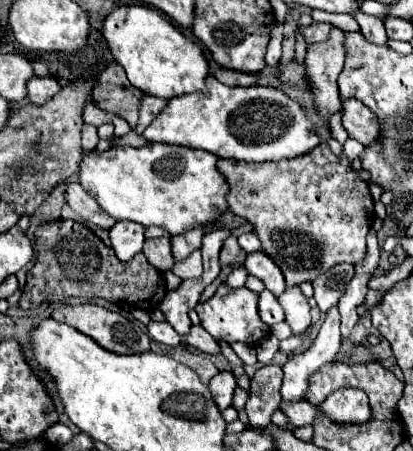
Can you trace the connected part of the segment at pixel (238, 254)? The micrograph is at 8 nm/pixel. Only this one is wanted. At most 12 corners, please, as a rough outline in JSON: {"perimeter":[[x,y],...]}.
{"perimeter":[[237,237],[225,239],[221,265],[243,265],[247,253],[239,247]]}

